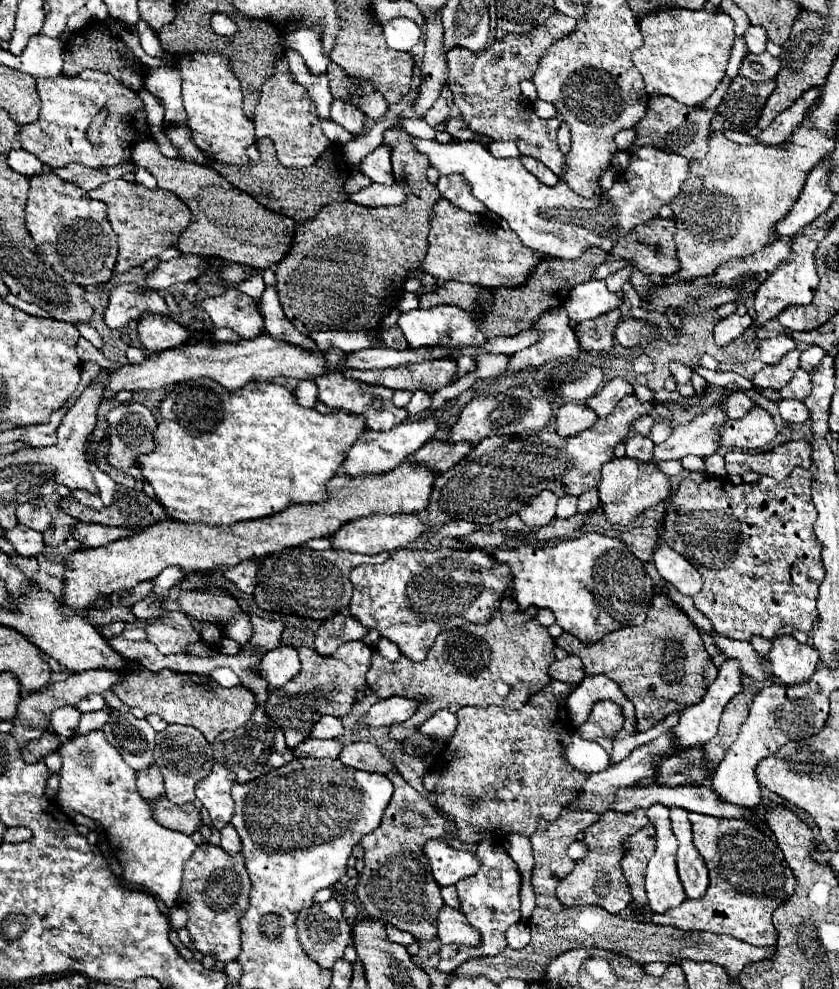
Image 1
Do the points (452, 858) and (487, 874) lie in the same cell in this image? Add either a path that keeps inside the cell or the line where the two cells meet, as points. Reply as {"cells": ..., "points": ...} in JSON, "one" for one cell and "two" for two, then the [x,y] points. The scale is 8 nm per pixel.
{"cells":"two","points":[[455,885],[462,879],[475,875],[476,871],[480,868],[480,860],[475,856],[475,853]]}

